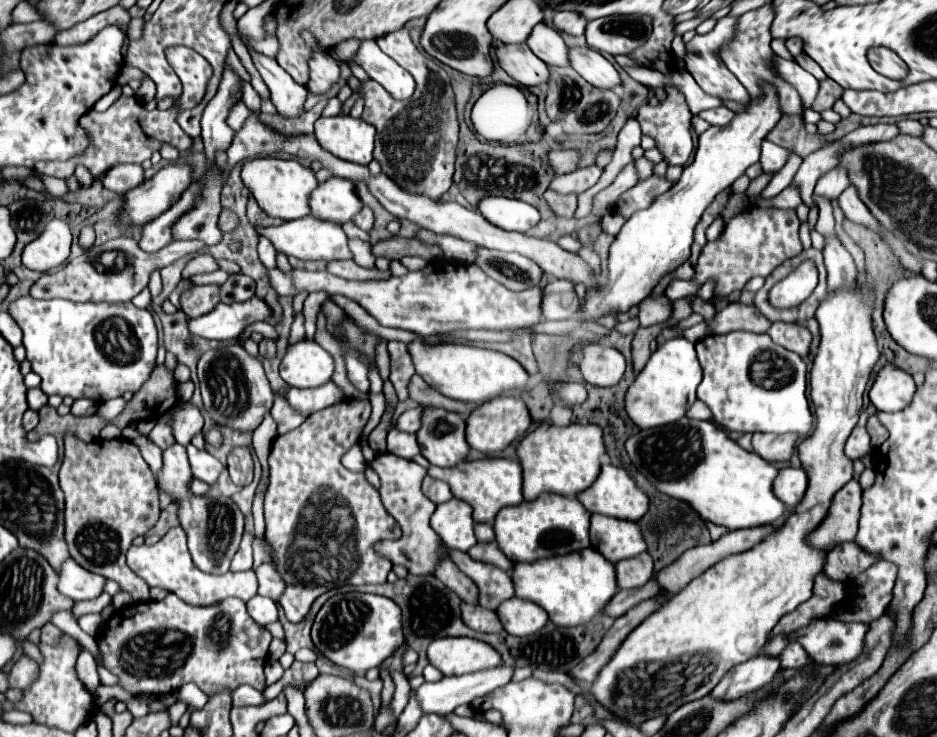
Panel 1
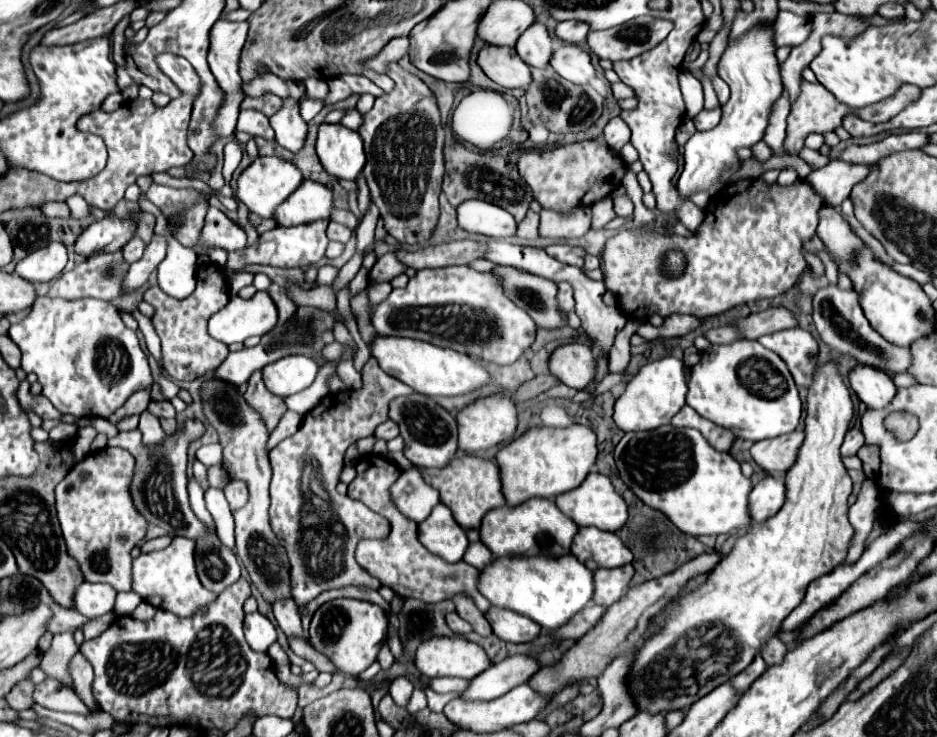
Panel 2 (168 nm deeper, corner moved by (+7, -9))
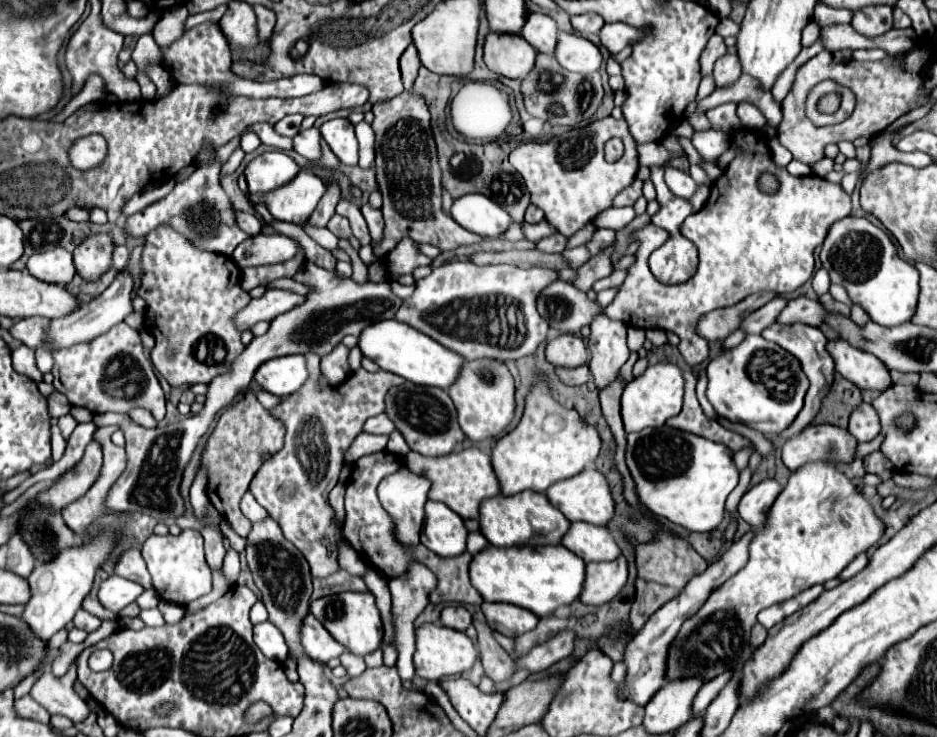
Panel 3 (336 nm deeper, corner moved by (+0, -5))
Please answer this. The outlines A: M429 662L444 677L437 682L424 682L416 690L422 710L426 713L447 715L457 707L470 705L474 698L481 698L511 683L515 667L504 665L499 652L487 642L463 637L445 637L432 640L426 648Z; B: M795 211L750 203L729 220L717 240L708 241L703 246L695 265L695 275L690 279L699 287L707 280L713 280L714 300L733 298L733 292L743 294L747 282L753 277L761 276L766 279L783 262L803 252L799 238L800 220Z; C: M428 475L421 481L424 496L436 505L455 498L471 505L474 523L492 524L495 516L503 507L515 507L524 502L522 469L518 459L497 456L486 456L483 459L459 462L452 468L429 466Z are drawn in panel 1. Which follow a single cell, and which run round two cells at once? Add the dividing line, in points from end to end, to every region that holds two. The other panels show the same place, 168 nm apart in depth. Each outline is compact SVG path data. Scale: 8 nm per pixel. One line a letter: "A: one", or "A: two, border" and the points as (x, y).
A: two, border (501, 662), (494, 667), (478, 669), (470, 673), (444, 676)
B: one
C: two, border (428, 475), (444, 481), (454, 496)

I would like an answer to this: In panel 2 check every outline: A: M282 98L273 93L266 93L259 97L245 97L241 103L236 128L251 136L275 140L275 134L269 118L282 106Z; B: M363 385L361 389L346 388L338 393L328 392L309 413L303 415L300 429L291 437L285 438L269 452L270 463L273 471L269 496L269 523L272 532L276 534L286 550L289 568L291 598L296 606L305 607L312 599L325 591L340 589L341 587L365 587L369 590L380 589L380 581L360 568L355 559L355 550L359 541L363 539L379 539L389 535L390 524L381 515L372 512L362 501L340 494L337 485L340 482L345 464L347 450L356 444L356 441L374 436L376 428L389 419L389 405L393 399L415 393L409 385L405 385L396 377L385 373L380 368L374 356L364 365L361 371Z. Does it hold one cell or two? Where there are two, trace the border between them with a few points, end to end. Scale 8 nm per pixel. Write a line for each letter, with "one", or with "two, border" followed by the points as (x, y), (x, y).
A: two, border (241, 110), (246, 107), (256, 108), (268, 118)
B: one

